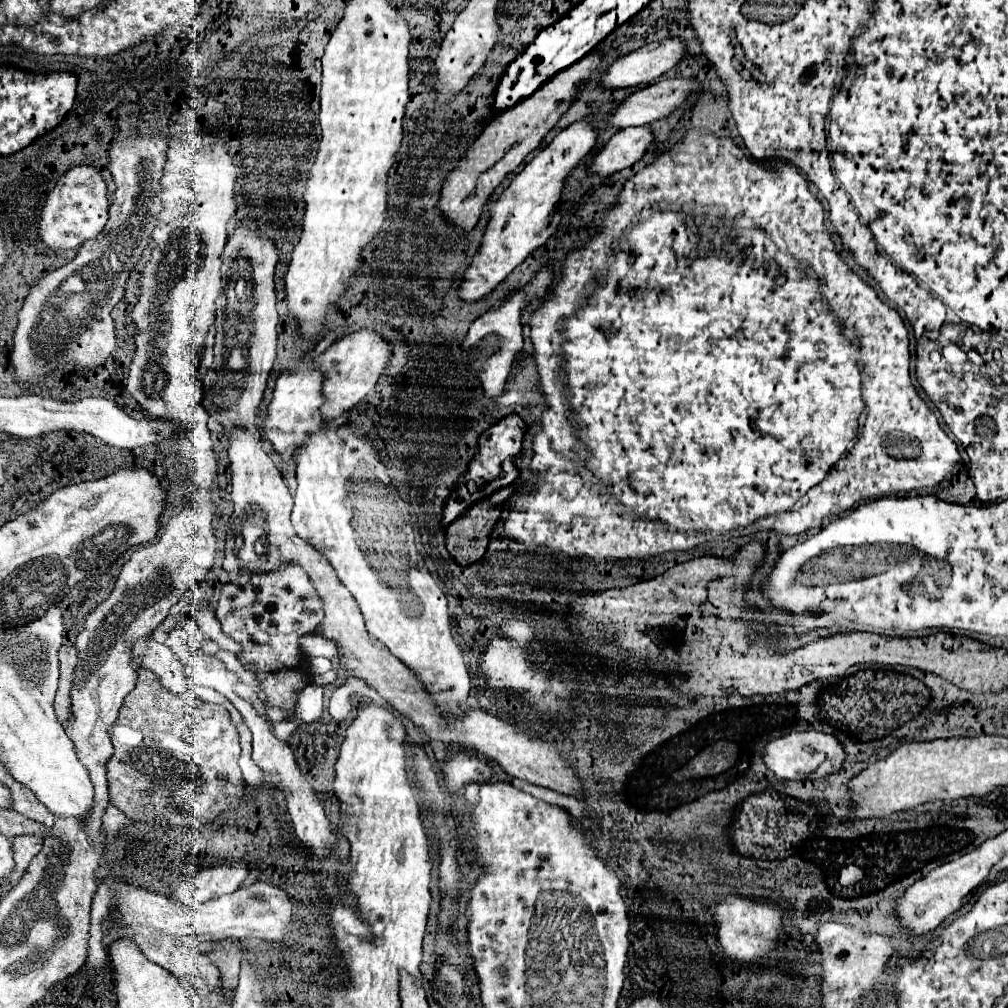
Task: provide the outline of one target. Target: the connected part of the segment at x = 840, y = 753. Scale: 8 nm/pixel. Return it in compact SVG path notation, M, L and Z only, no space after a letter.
M803 731L803 733L791 733L785 737L779 737L771 741L765 747L765 763L767 767L779 777L779 779L793 779L799 781L801 777L809 779L825 779L829 775L835 775L841 771L845 763L845 749L839 743L837 737L819 733L819 731Z

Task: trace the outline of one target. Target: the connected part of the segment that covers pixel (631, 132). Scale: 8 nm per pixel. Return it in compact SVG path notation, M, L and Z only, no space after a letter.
M651 125L625 127L619 133L615 133L609 139L609 143L595 155L591 171L607 177L621 169L633 167L637 161L641 161L641 157L647 153L647 149L653 143L655 143L655 133Z

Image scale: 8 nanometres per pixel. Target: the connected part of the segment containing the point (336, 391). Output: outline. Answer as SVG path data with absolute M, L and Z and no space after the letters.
M359 329L347 337L339 339L337 343L333 343L319 357L319 365L325 373L325 383L323 383L325 403L321 407L323 417L327 421L337 419L345 411L355 407L359 401L363 401L373 391L379 377L387 371L391 357L393 357L393 343L375 329Z

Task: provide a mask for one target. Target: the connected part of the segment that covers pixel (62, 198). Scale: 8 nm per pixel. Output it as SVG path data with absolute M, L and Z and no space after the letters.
M75 165L61 175L55 187L49 191L47 201L41 209L39 239L49 249L77 249L83 241L97 237L105 229L109 217L107 183L95 165Z

